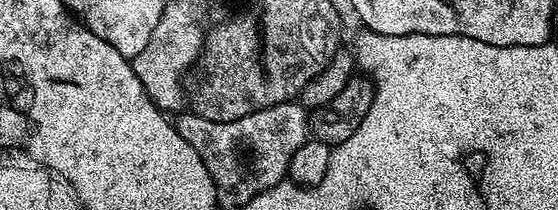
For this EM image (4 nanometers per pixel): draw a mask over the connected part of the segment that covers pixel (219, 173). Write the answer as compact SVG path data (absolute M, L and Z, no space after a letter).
M296 100L264 107L234 122L215 122L186 110L175 117L173 124L178 134L181 134L182 138L194 148L194 152L202 158L207 172L217 189L222 192L238 189L246 178L246 168L240 162L242 147L250 148L254 166L262 175L254 176L250 180L250 192L255 194L280 184L287 177L291 157L310 134L307 109L301 107Z

